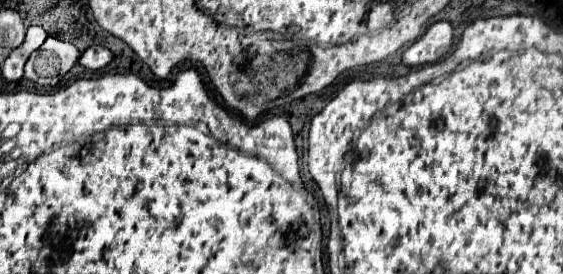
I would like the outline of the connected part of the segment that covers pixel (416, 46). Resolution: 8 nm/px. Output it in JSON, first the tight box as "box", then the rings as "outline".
{"box":[403,21,453,67],"outline":[[[435,21],[425,29],[425,33],[419,39],[415,39],[403,51],[403,65],[417,67],[425,63],[435,63],[449,53],[451,43],[453,43],[451,25],[447,21]]]}

